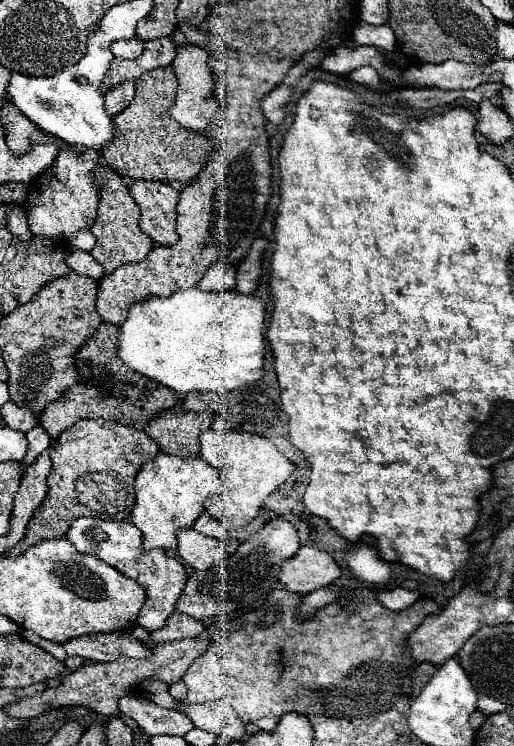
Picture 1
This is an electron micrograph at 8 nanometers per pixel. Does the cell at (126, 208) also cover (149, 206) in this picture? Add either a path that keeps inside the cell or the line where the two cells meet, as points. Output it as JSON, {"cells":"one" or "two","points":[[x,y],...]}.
{"cells":"two","points":[[129,185],[130,192],[141,212],[140,228],[150,236],[156,245]]}

